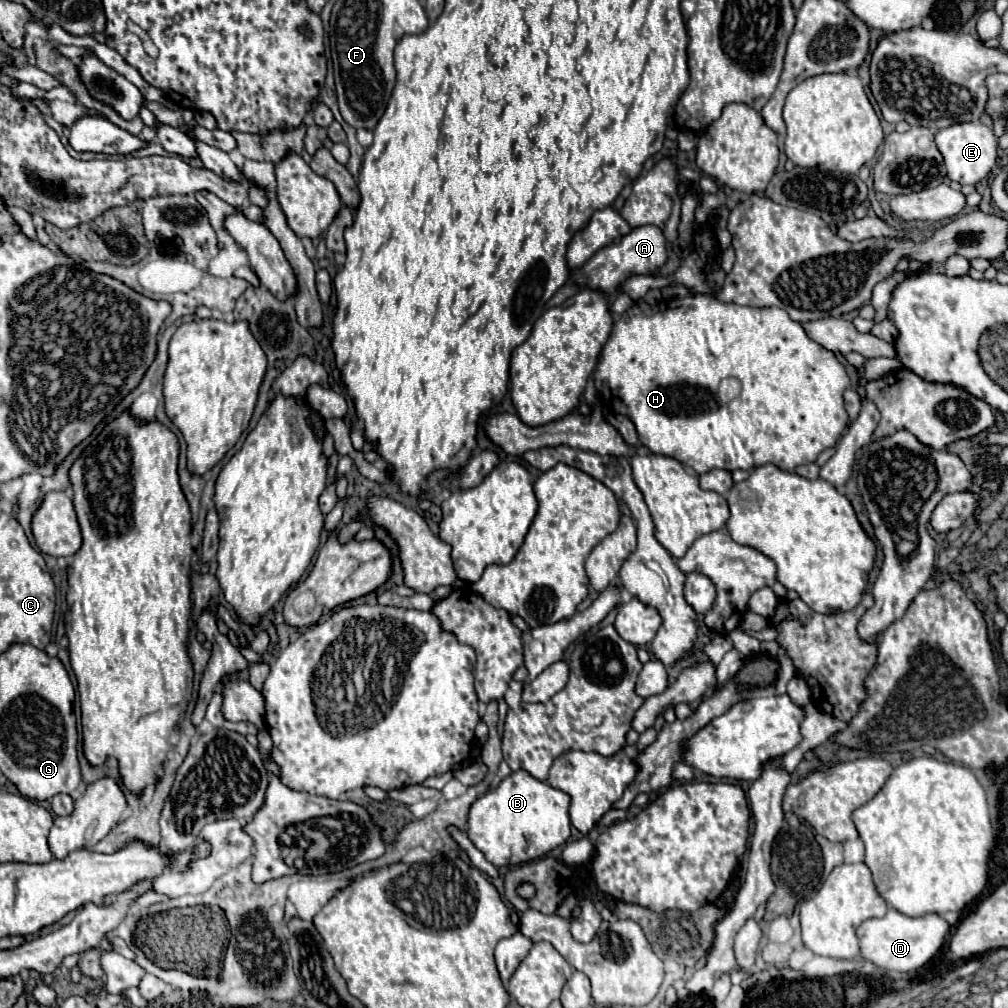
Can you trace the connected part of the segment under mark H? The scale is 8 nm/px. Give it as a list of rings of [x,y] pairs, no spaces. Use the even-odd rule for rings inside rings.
[[[691,294],[685,296],[681,300],[675,300],[673,304],[667,304],[665,310],[655,312],[647,302],[639,300],[635,302],[629,310],[625,310],[621,316],[617,316],[613,332],[609,342],[605,344],[597,370],[593,374],[595,380],[595,388],[599,398],[617,414],[623,414],[627,418],[631,418],[631,422],[637,428],[639,434],[639,442],[643,446],[647,446],[653,454],[661,454],[661,456],[671,456],[675,460],[679,460],[683,466],[691,468],[695,474],[705,474],[709,470],[715,468],[723,468],[723,470],[751,470],[755,466],[761,464],[775,464],[783,470],[795,470],[795,466],[801,464],[809,464],[815,462],[815,458],[825,450],[837,444],[837,438],[841,438],[843,430],[847,428],[847,412],[843,408],[843,392],[845,388],[849,388],[849,376],[843,368],[843,364],[835,358],[833,352],[825,350],[823,346],[819,346],[817,342],[813,342],[807,332],[803,330],[803,326],[799,322],[793,322],[789,318],[789,314],[785,310],[779,308],[751,308],[751,306],[739,306],[739,304],[727,304],[727,302],[719,302],[713,296],[705,296],[705,294]],[[721,378],[739,378],[741,380],[741,394],[727,402],[727,404],[719,404],[717,402],[717,386],[721,382]]]

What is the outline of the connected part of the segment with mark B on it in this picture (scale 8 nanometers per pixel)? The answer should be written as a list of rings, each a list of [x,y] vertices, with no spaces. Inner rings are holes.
[[[517,770],[471,804],[467,834],[493,866],[529,862],[545,856],[569,840],[569,806],[571,798],[565,792],[533,778],[525,770]]]

